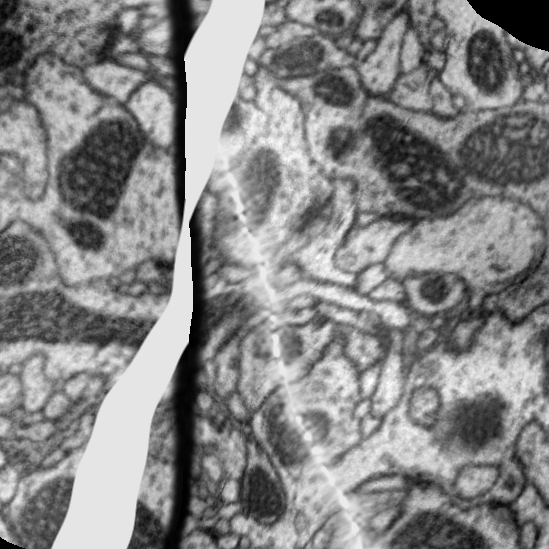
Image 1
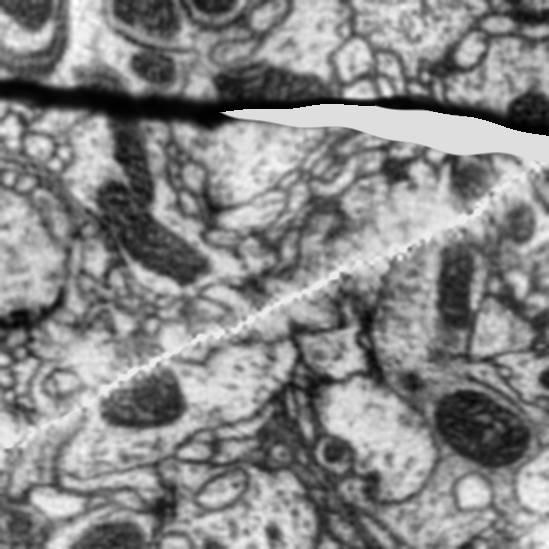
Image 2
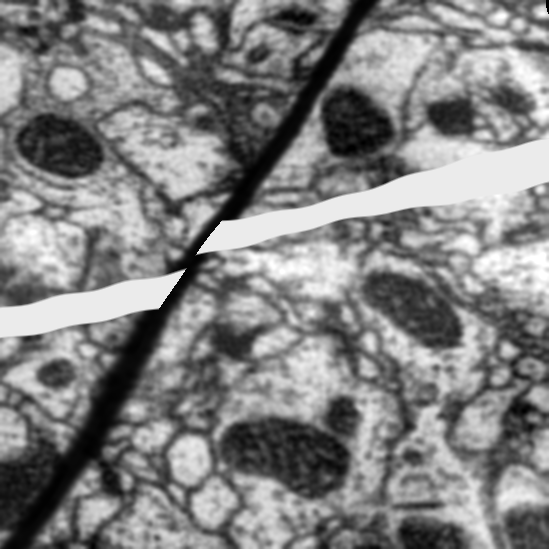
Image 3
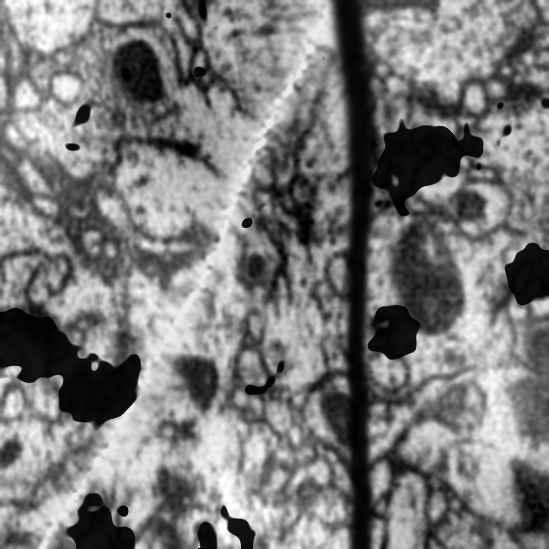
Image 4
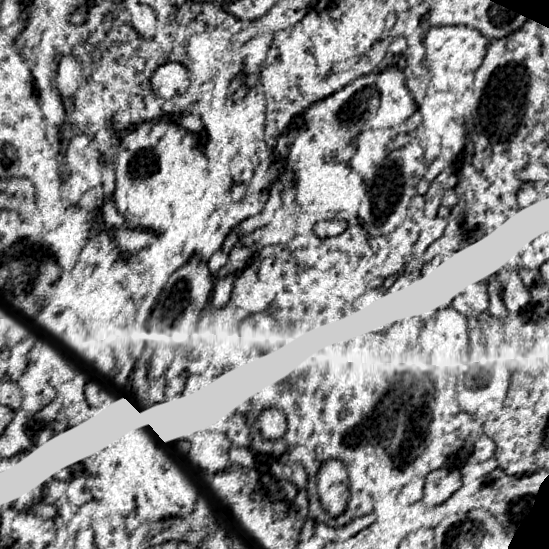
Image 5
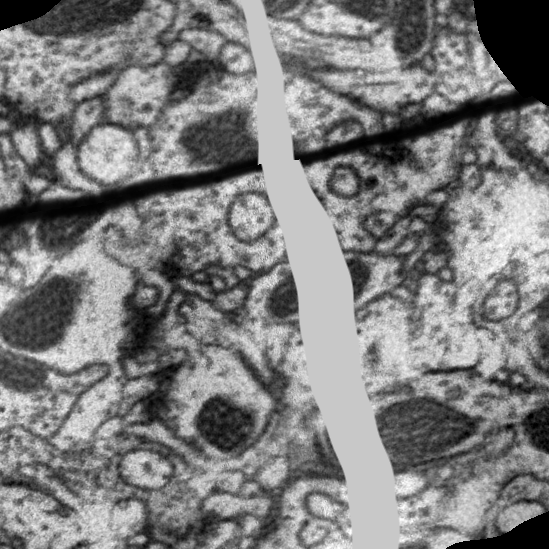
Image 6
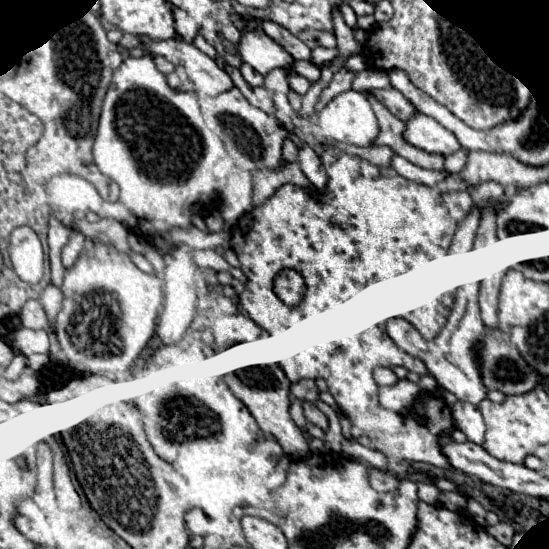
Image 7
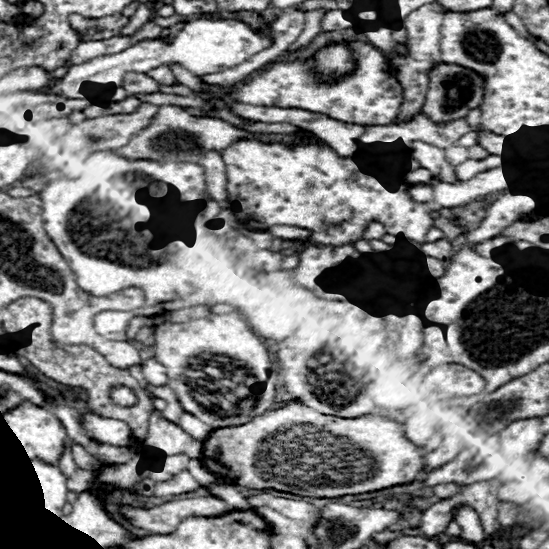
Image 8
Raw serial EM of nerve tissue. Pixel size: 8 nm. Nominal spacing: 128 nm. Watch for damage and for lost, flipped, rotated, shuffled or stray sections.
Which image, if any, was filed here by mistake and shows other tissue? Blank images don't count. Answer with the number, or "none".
none

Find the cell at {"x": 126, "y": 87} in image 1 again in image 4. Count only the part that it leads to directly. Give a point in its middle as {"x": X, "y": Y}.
{"x": 480, "y": 210}

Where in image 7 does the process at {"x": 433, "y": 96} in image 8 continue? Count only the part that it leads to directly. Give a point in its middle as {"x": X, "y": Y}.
{"x": 501, "y": 369}

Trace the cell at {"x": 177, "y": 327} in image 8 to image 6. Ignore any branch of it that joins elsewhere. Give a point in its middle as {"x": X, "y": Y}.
{"x": 209, "y": 374}

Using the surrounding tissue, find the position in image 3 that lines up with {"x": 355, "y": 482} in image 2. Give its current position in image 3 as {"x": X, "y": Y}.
{"x": 182, "y": 104}

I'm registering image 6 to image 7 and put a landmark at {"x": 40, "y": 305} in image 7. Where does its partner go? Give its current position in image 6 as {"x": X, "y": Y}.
{"x": 192, "y": 470}

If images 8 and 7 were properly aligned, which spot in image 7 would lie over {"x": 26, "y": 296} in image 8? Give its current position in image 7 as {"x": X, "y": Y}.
{"x": 45, "y": 115}

